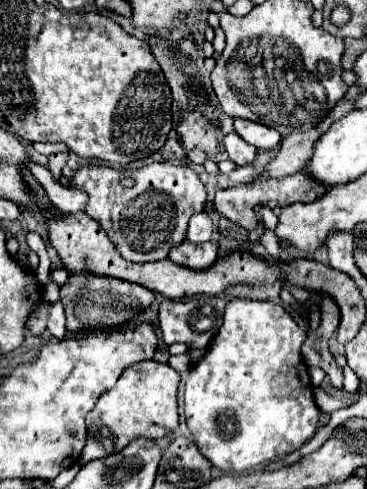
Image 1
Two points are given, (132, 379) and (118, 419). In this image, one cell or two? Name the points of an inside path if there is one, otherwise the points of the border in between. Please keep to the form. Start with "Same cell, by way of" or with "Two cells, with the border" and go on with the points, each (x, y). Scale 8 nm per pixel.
Same cell, by way of (123, 399)

